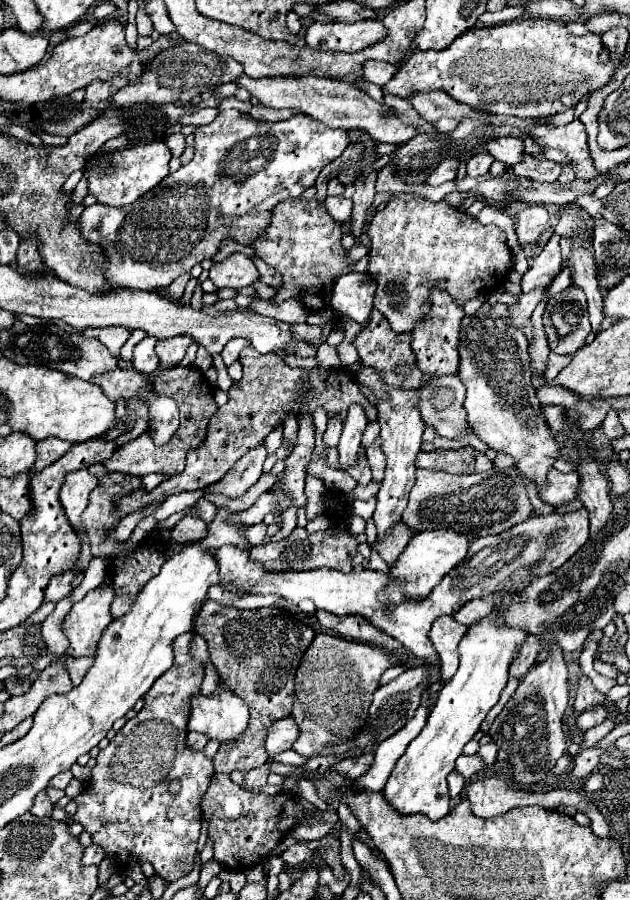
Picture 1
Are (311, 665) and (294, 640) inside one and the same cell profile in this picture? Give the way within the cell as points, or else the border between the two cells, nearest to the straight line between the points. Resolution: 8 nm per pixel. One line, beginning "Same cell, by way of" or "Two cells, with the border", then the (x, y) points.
Two cells, with the border (290, 716), (294, 703), (295, 675), (303, 660), (303, 655), (309, 649), (309, 645), (315, 640), (316, 633)

